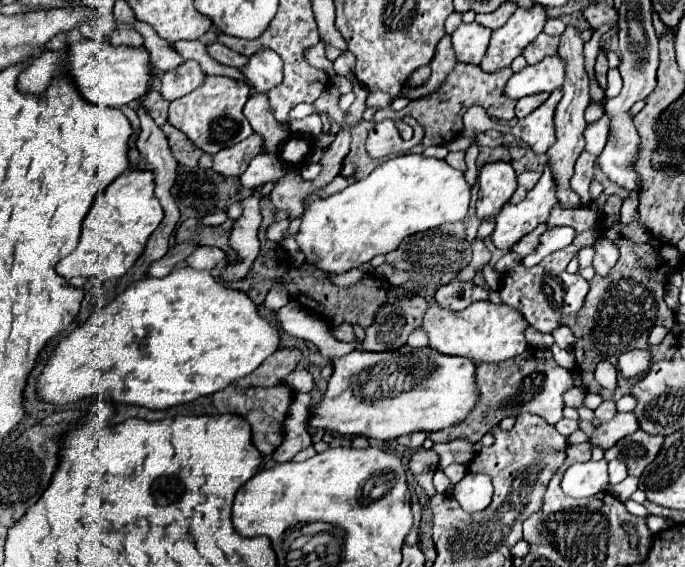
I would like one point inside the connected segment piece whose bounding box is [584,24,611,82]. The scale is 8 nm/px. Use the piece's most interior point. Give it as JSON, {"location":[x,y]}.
{"location":[591,48]}

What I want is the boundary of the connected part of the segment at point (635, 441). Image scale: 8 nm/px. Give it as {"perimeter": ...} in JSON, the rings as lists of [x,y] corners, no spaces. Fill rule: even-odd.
{"perimeter":[[[637,430],[635,434],[621,438],[613,448],[609,448],[605,452],[605,460],[621,458],[627,464],[631,476],[641,476],[643,470],[657,458],[663,442],[665,438],[661,434],[653,436],[645,430]]]}

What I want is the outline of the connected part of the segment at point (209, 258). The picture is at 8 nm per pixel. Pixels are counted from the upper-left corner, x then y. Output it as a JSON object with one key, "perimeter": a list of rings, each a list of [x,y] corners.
{"perimeter":[[[201,246],[191,254],[191,268],[195,270],[213,270],[215,266],[227,266],[227,254],[215,246]]]}

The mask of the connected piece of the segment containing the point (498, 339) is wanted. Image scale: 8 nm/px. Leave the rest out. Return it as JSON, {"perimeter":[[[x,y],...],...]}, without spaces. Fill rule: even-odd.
{"perimeter":[[[477,300],[465,310],[455,314],[451,310],[433,304],[427,308],[423,326],[429,334],[429,346],[433,346],[437,352],[467,356],[477,364],[509,360],[519,356],[527,348],[525,330],[529,328],[529,322],[523,318],[523,314],[517,308],[507,304],[493,304],[491,300]]]}

